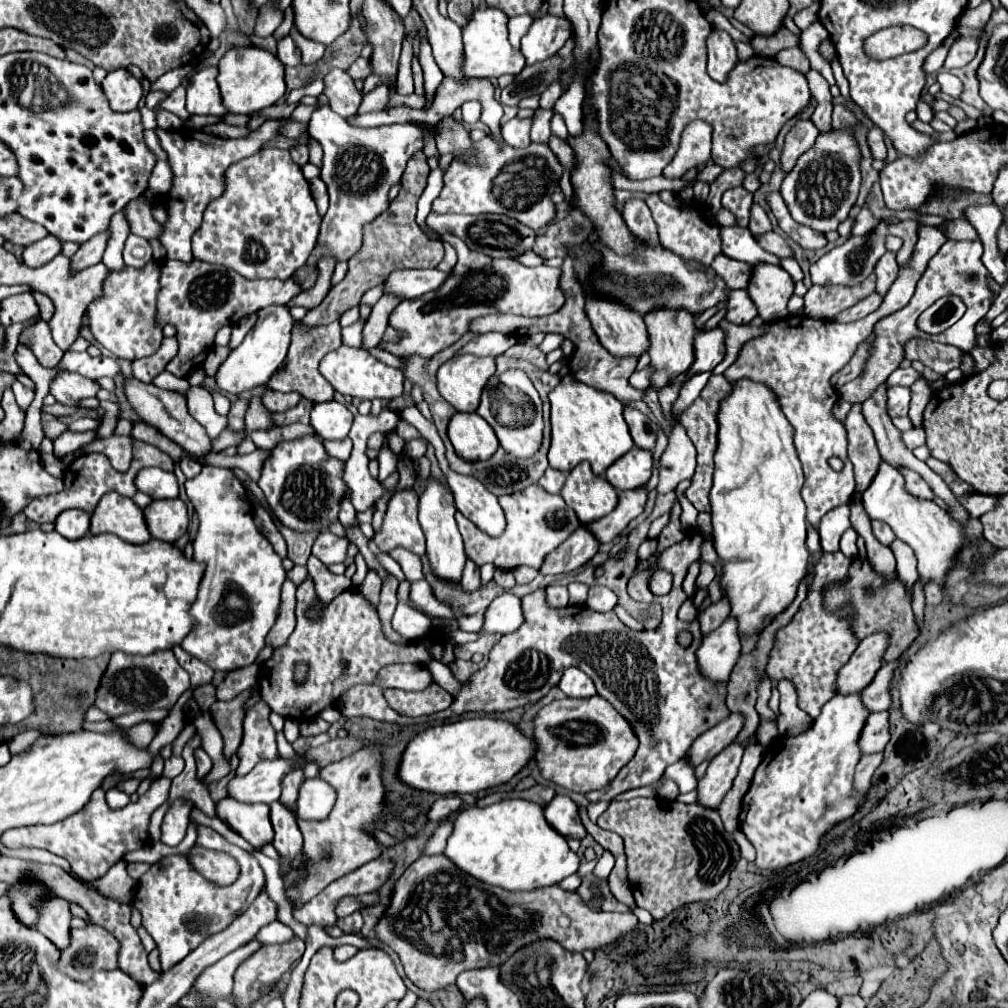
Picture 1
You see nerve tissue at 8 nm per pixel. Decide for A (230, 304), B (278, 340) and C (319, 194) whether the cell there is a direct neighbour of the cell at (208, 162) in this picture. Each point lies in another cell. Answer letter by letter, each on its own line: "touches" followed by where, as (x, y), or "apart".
A: touches (180, 260)
B: apart
C: apart

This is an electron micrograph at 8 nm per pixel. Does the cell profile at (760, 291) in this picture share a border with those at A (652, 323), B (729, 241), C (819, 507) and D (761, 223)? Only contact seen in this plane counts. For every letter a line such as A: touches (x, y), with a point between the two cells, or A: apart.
A: apart
B: touches (766, 262)
C: touches (776, 320)
D: apart

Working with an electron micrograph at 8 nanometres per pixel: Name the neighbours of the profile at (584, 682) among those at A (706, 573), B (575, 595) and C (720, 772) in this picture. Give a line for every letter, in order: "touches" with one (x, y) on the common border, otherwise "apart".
A: apart
B: apart
C: apart

